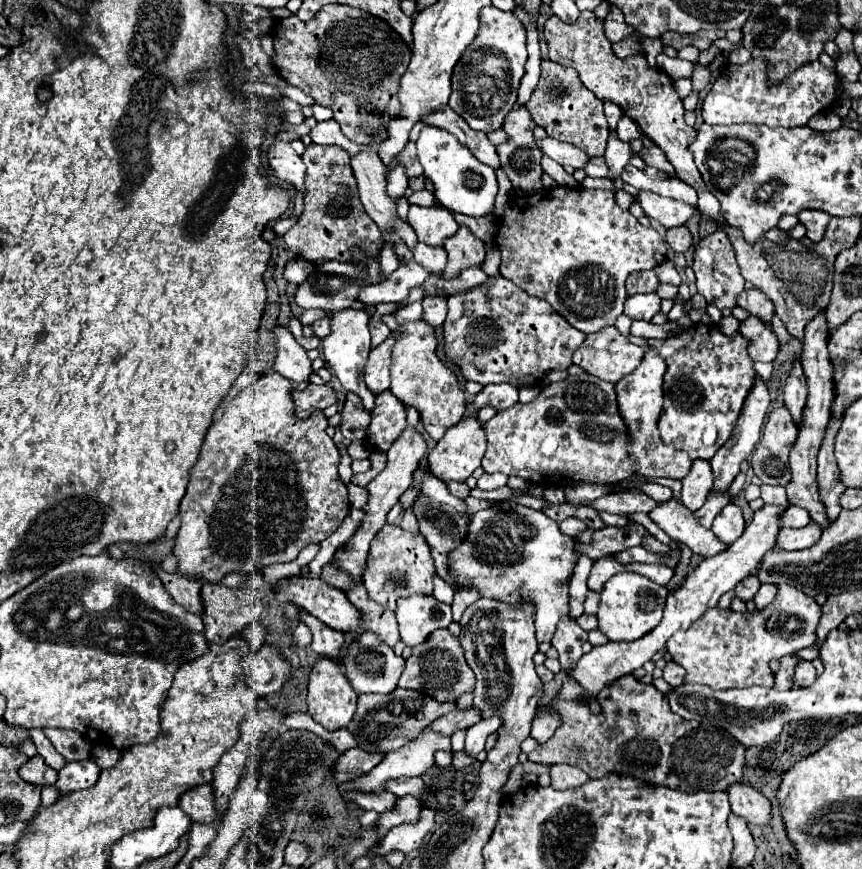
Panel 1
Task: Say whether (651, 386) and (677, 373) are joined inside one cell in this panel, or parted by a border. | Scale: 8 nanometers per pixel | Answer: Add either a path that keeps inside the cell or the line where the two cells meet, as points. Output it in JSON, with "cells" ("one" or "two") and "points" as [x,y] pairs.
{"cells":"two","points":[[650,347],[653,347],[657,354],[660,354],[661,358],[664,358],[668,364],[668,370],[664,375],[663,407],[657,426]]}

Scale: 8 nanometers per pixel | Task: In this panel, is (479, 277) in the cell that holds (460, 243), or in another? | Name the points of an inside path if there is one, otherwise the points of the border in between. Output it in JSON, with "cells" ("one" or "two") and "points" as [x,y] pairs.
{"cells":"two","points":[[442,277],[445,280],[455,279],[458,275],[460,275],[462,271],[471,268],[482,268]]}

